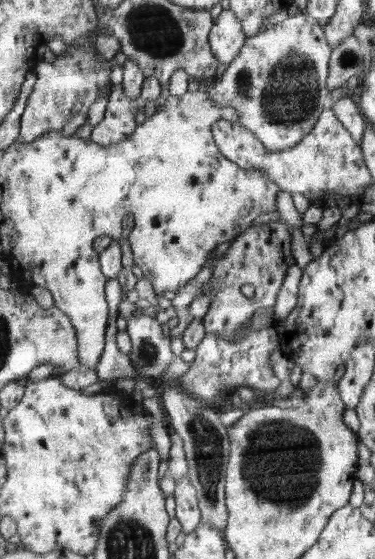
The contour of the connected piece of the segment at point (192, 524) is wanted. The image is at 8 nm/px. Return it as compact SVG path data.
M189 479L175 481L173 491L176 504L174 515L183 526L183 536L196 531L201 525L201 512L196 489Z

